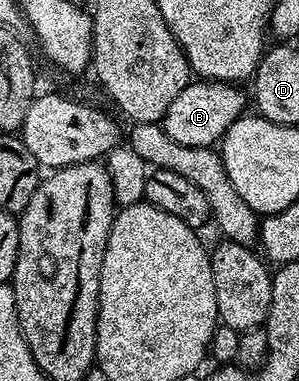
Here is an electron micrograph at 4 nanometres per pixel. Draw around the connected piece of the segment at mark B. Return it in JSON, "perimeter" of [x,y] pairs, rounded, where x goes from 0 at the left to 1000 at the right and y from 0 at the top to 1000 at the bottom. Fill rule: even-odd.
{"perimeter":[[[686,207],[639,210],[632,223],[589,249],[575,281],[542,307],[542,339],[589,375],[615,375],[629,386],[712,383],[739,373],[746,354],[813,304],[829,255],[806,244],[793,220],[763,213],[692,213]]]}

